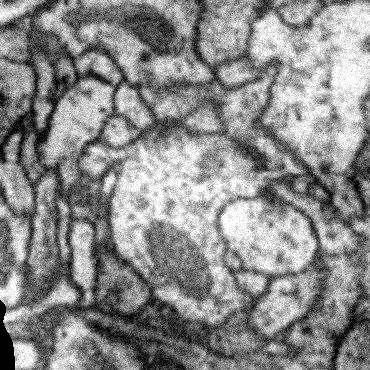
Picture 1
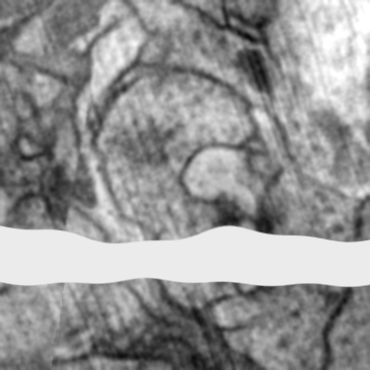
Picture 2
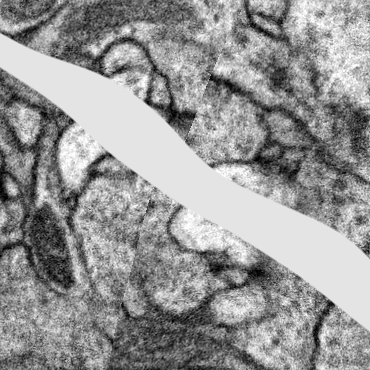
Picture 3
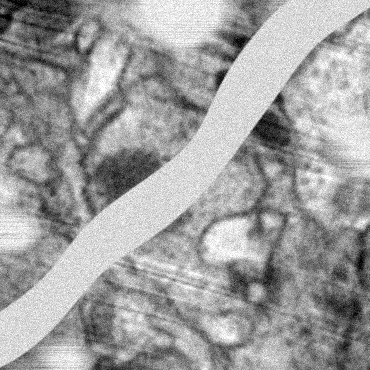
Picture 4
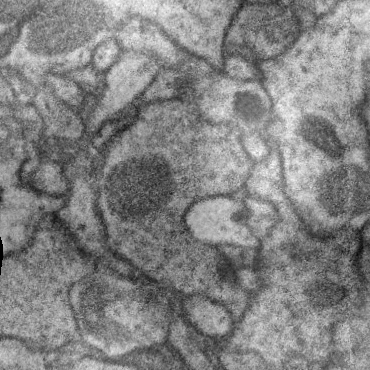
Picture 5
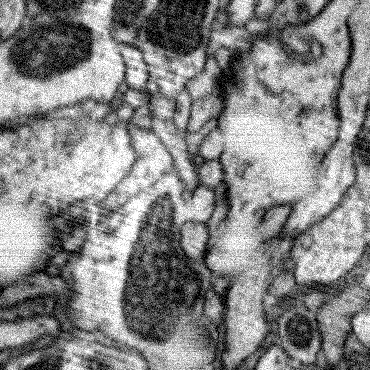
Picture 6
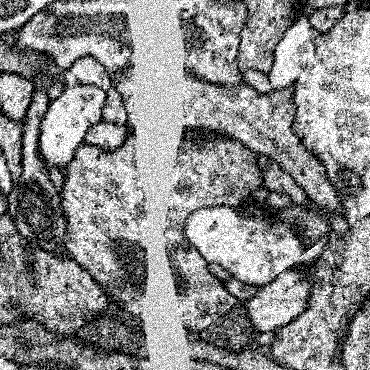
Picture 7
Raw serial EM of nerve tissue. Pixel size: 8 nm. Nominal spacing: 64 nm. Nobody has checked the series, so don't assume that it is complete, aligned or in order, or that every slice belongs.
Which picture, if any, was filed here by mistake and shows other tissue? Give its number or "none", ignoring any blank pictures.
6

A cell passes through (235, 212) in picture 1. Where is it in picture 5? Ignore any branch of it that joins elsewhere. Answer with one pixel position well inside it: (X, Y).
(214, 221)

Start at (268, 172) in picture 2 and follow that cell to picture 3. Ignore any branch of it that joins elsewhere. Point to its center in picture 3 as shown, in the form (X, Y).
(290, 160)

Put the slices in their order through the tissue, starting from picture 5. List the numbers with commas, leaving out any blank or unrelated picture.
5, 4, 2, 3, 7, 1

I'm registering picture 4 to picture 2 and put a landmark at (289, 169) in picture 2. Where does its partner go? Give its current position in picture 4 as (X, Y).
(294, 211)

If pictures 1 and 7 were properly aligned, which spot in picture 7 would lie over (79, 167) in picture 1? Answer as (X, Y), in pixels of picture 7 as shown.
(25, 176)

